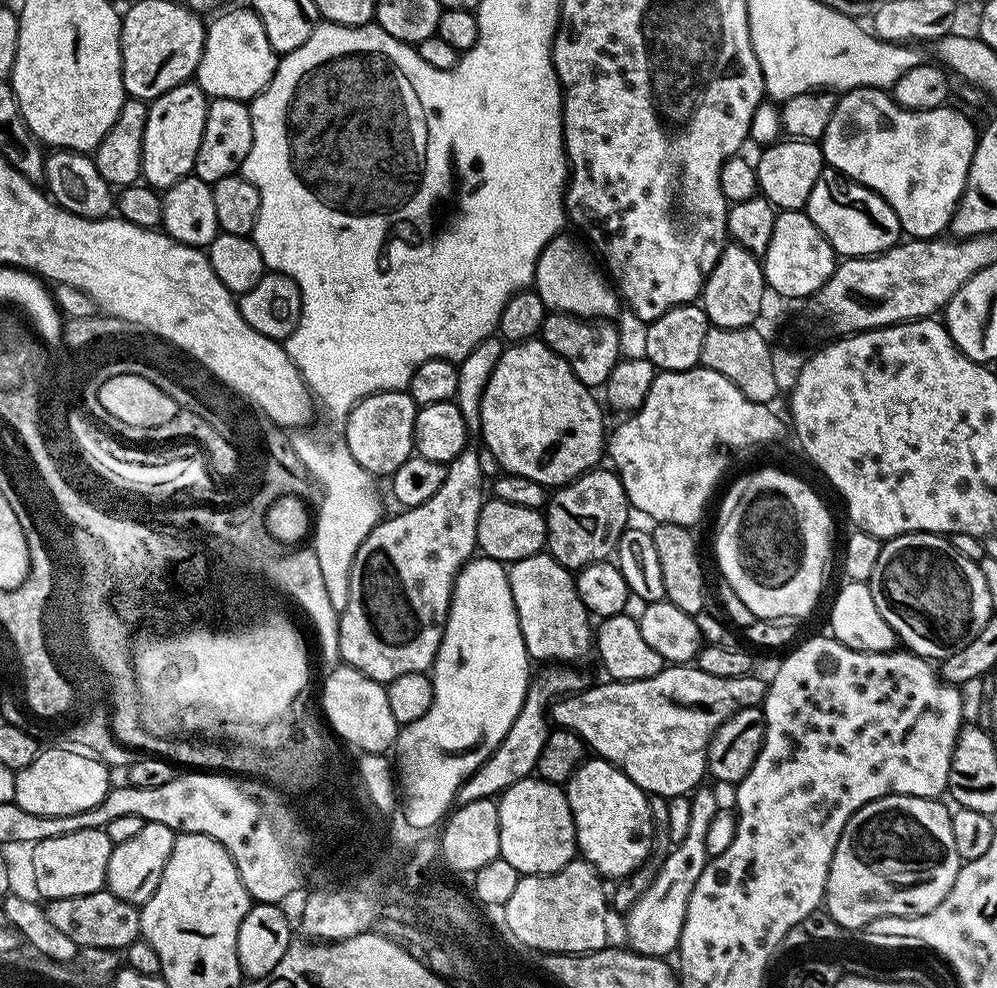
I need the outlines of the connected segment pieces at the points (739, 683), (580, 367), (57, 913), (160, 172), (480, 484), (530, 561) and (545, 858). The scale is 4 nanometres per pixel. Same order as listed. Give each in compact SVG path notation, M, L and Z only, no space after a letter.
M665 666L654 678L614 680L585 687L584 691L562 696L550 709L550 720L557 729L572 732L592 748L601 760L608 760L627 774L648 796L688 796L706 776L708 743L738 710L763 705L765 681L756 674L742 678L718 678L695 666Z
M553 311L544 319L540 336L554 354L558 354L574 370L574 378L593 390L603 389L610 378L610 370L622 359L620 332L608 318L584 319L566 312Z
M107 890L74 898L49 900L44 908L44 913L46 918L50 918L54 927L62 934L66 934L70 942L76 944L77 949L115 948L123 950L130 947L135 940L141 939L139 907L118 898Z
M195 82L174 86L166 94L148 104L146 134L142 138L143 183L157 190L174 186L184 176L193 175L202 130L206 130L206 110L210 97Z
M469 446L463 448L457 454L455 460L447 465L445 481L432 498L428 498L421 505L413 508L405 507L397 516L381 519L380 523L370 530L370 534L358 546L358 554L354 554L354 562L350 566L350 594L346 598L346 606L339 613L340 626L340 659L347 667L357 668L362 674L366 674L378 683L388 685L394 678L402 678L402 674L414 674L415 672L428 672L431 669L434 658L438 654L438 646L444 637L444 623L448 617L448 605L452 602L452 588L456 584L456 576L461 568L473 559L477 551L476 535L478 534L478 514L482 510L486 499L486 478L482 474L482 466L478 466L476 457L477 449Z
M547 551L511 561L507 569L522 642L526 642L526 650L533 661L548 660L544 662L568 666L593 651L594 624L582 598L578 598L576 577L569 569L562 567Z
M539 778L514 782L498 797L498 842L499 859L526 876L549 876L577 859L576 827L567 791Z

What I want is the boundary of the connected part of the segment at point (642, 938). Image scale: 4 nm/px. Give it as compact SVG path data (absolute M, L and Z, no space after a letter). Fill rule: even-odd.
M700 786L690 796L690 827L686 829L686 838L682 838L671 849L657 870L657 876L650 886L634 901L626 913L628 921L624 932L628 935L627 947L643 956L668 958L679 949L682 938L682 926L686 922L686 906L690 894L694 894L694 885L702 870L709 862L706 850L706 830L710 830L710 821L714 814L721 811L720 800L710 789Z

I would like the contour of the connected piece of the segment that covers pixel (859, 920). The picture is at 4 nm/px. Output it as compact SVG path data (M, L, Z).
M883 796L866 806L862 806L852 815L846 822L838 846L834 850L834 858L830 862L828 881L824 891L823 903L834 921L840 923L846 929L855 930L855 928L863 929L874 918L882 918L883 916L925 916L930 914L930 910L934 910L940 905L942 898L946 898L946 894L950 894L950 886L954 886L954 878L958 878L962 861L958 850L954 850L952 812L946 805L940 803L944 802L936 798L927 800L917 796Z

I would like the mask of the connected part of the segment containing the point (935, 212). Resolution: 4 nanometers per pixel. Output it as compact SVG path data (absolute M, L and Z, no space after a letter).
M861 86L852 89L851 92L845 92L837 99L836 109L830 118L830 126L826 126L822 137L822 147L824 150L824 159L827 167L835 168L844 176L849 176L852 180L857 180L862 186L874 190L884 201L898 214L898 222L901 229L912 238L936 238L941 235L940 232L949 227L952 223L952 216L960 204L960 195L964 192L966 178L970 170L970 162L974 158L974 150L978 139L978 128L975 128L966 117L960 112L955 112L952 106L942 108L930 108L927 110L917 110L915 108L903 108L892 99L891 95L880 86Z

